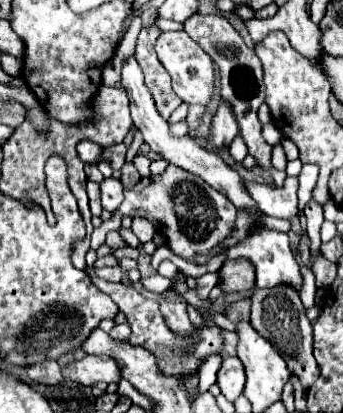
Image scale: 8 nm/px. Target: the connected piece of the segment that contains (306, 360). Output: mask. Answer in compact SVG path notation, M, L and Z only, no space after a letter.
M277 286L267 290L255 290L251 296L251 326L269 340L275 350L287 362L287 368L293 376L299 378L303 388L309 388L319 378L319 368L313 358L313 328L305 316L305 308L299 300L299 292L289 286Z

